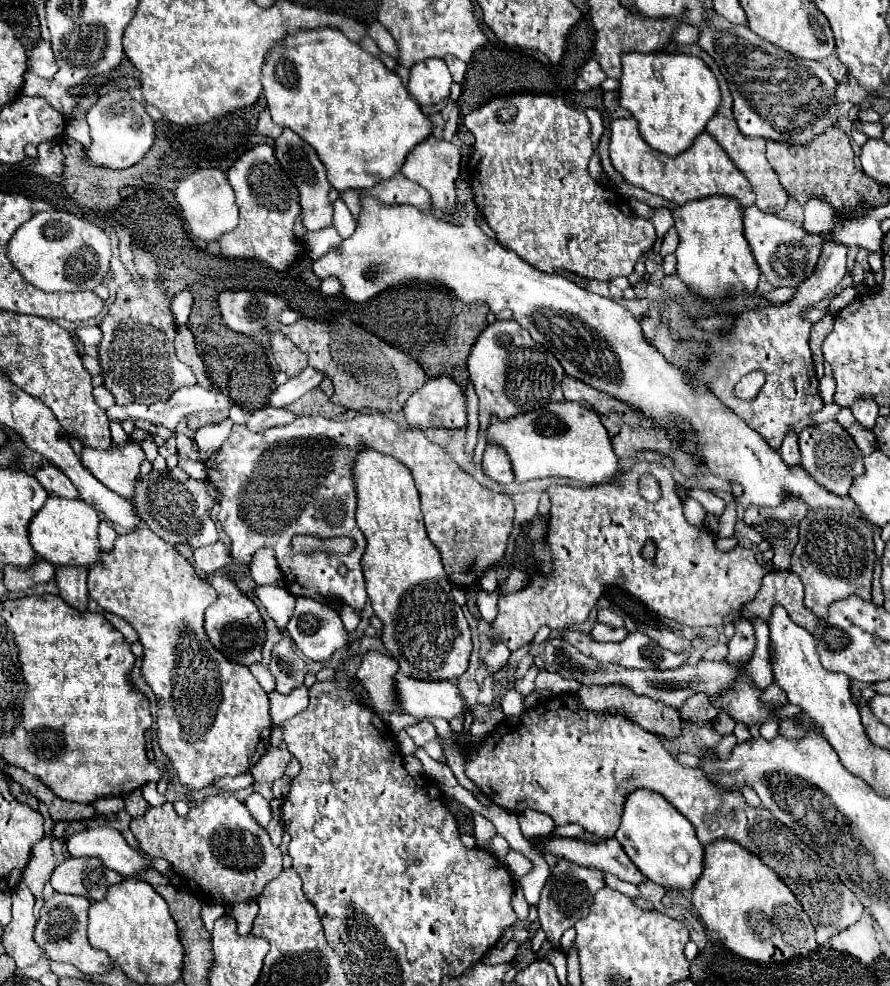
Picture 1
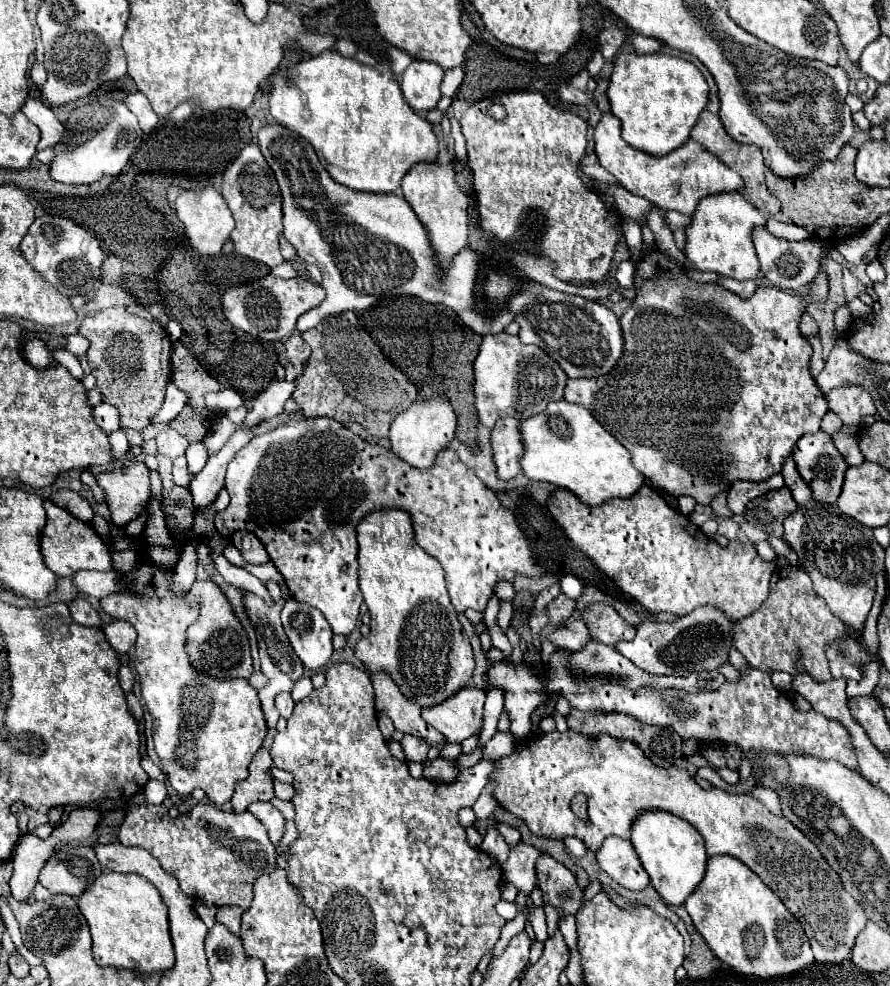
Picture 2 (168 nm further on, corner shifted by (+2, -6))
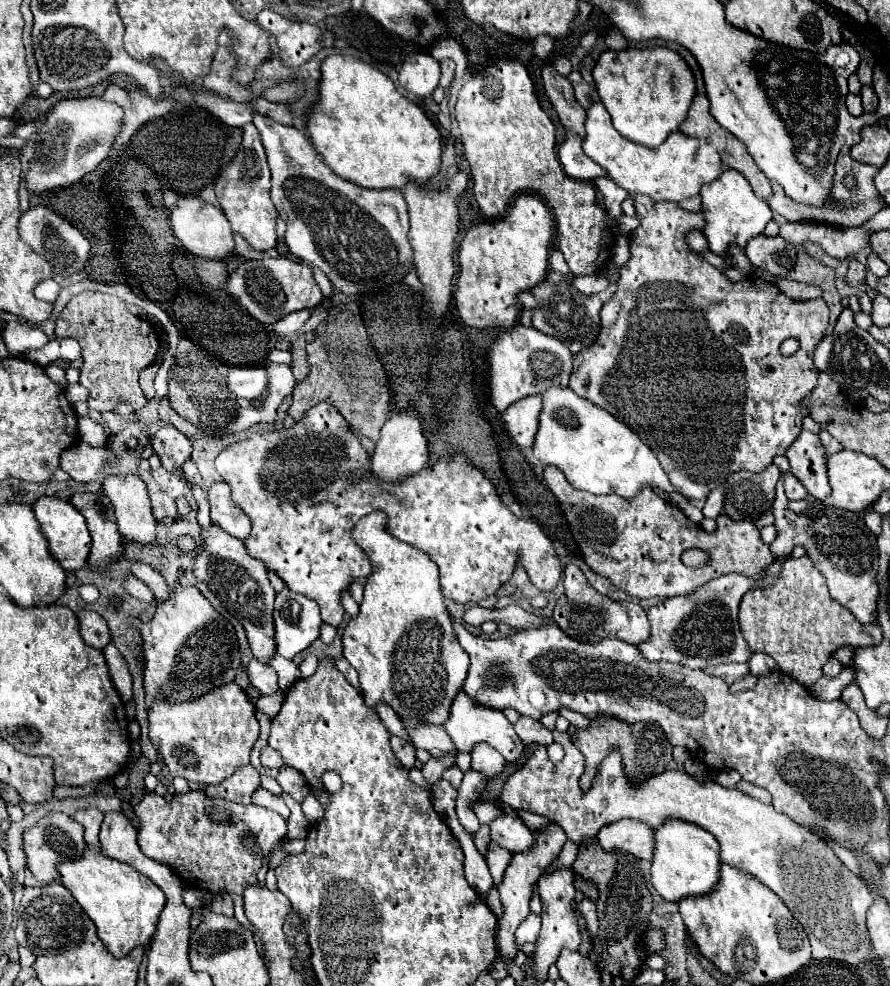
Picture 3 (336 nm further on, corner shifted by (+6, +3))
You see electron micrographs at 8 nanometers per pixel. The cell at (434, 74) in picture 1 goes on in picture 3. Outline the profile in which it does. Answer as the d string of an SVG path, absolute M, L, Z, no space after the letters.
M413 52L407 55L399 68L399 82L416 96L430 96L440 80L440 62L430 54Z

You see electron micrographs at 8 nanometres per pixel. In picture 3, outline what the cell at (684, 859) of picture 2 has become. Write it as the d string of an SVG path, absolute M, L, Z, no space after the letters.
M668 820L664 826L656 830L652 886L664 900L678 902L686 896L710 894L720 880L720 866L720 844L704 828L698 828L696 824L682 820Z

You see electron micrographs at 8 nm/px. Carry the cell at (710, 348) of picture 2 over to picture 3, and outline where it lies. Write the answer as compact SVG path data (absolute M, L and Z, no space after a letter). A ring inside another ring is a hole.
M644 194L634 196L634 206L636 214L640 218L640 226L630 234L630 260L620 268L620 280L618 280L618 290L614 296L602 306L600 310L600 334L592 348L584 348L582 352L576 354L574 358L574 370L570 376L570 390L574 390L578 396L590 400L592 404L606 408L616 416L618 420L624 420L630 428L638 432L638 436L650 444L650 448L656 452L670 484L682 492L688 500L704 500L716 486L720 486L732 472L738 470L752 470L752 472L762 472L768 464L772 464L772 458L778 454L784 454L788 446L798 438L802 430L802 420L808 416L808 410L802 408L802 398L812 392L818 380L818 368L812 362L812 354L816 344L824 338L824 322L822 322L822 332L818 332L808 324L808 300L796 302L782 294L772 282L750 274L744 276L740 282L730 282L720 270L710 266L704 258L700 258L694 250L690 250L686 236L692 230L702 230L704 228L704 214L702 212L686 212L682 210L676 202L654 202L652 198ZM786 338L796 338L800 342L800 348L792 356L784 356L780 352L780 344Z

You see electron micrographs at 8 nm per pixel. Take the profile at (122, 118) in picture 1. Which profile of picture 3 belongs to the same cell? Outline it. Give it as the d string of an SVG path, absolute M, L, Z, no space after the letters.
M82 98L58 102L44 120L42 130L36 136L34 158L26 172L26 190L42 194L54 188L70 186L84 174L92 172L110 152L112 140L122 126L124 112L118 104L106 102L104 98Z

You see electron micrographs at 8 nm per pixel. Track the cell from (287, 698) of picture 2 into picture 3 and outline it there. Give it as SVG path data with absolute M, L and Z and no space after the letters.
M256 658L248 664L248 680L260 694L274 694L278 690L278 676L274 668L258 662Z

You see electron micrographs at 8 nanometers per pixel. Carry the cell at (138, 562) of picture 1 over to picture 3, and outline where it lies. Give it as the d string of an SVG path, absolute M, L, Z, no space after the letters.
M234 682L224 684L224 686L208 692L200 700L192 700L186 704L172 704L166 700L156 700L150 714L148 714L150 740L152 740L154 748L162 754L164 764L168 766L172 776L182 776L182 778L196 782L200 786L220 784L220 780L232 776L232 772L236 772L238 768L242 768L250 762L250 750L252 750L252 746L258 738L258 732L260 732L254 710L256 710L254 704L248 700L244 690Z

